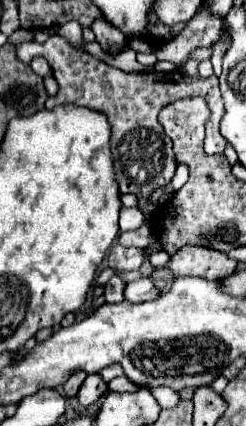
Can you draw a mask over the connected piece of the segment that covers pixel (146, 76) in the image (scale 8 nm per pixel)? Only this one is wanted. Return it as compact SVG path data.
M51 35L45 43L29 41L17 47L17 55L21 61L31 63L35 55L45 57L47 63L53 69L53 77L59 83L57 97L51 97L47 101L47 109L57 107L57 101L61 105L81 105L87 109L95 109L103 113L111 125L111 155L113 155L113 167L115 167L115 179L121 193L133 193L137 195L137 207L145 215L145 223L151 223L155 217L155 211L159 211L157 205L151 203L151 195L157 189L163 189L171 183L175 175L175 153L171 139L163 133L163 127L157 121L157 115L163 107L179 100L179 97L187 95L205 95L205 99L211 111L211 119L206 124L204 151L208 155L223 154L225 139L219 133L219 123L223 111L223 97L219 91L217 77L199 79L199 77L185 77L181 71L173 73L125 73L121 69L109 67L103 61L91 57L79 47L73 47L69 41L65 41L59 35Z

